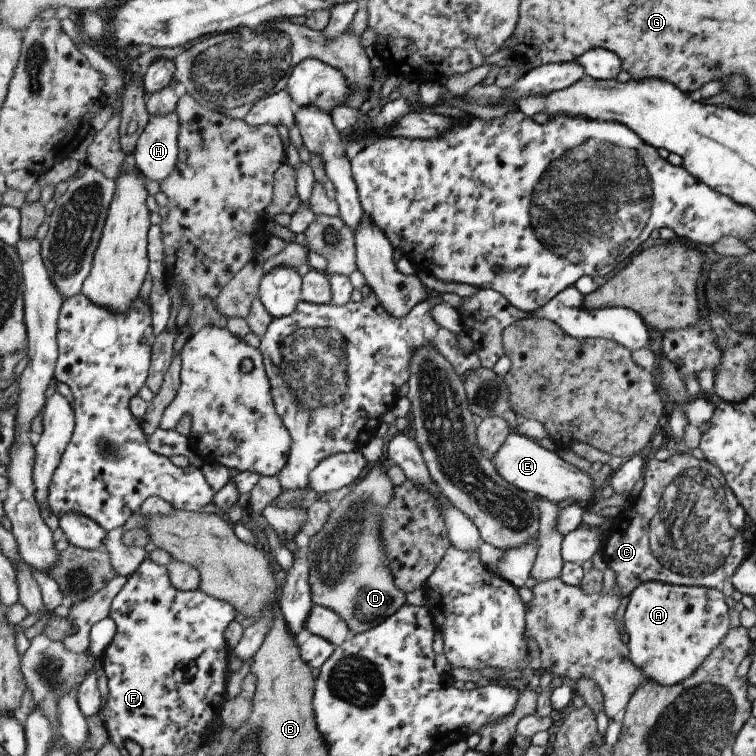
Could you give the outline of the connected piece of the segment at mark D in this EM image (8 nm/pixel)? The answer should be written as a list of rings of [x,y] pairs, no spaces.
[[[381,464],[371,465],[361,479],[351,486],[350,493],[334,506],[327,524],[311,534],[309,543],[310,577],[312,599],[315,604],[330,608],[342,616],[351,627],[353,635],[375,628],[407,605],[406,592],[396,583],[388,550],[382,539],[384,512],[396,496],[396,485],[387,476]]]

